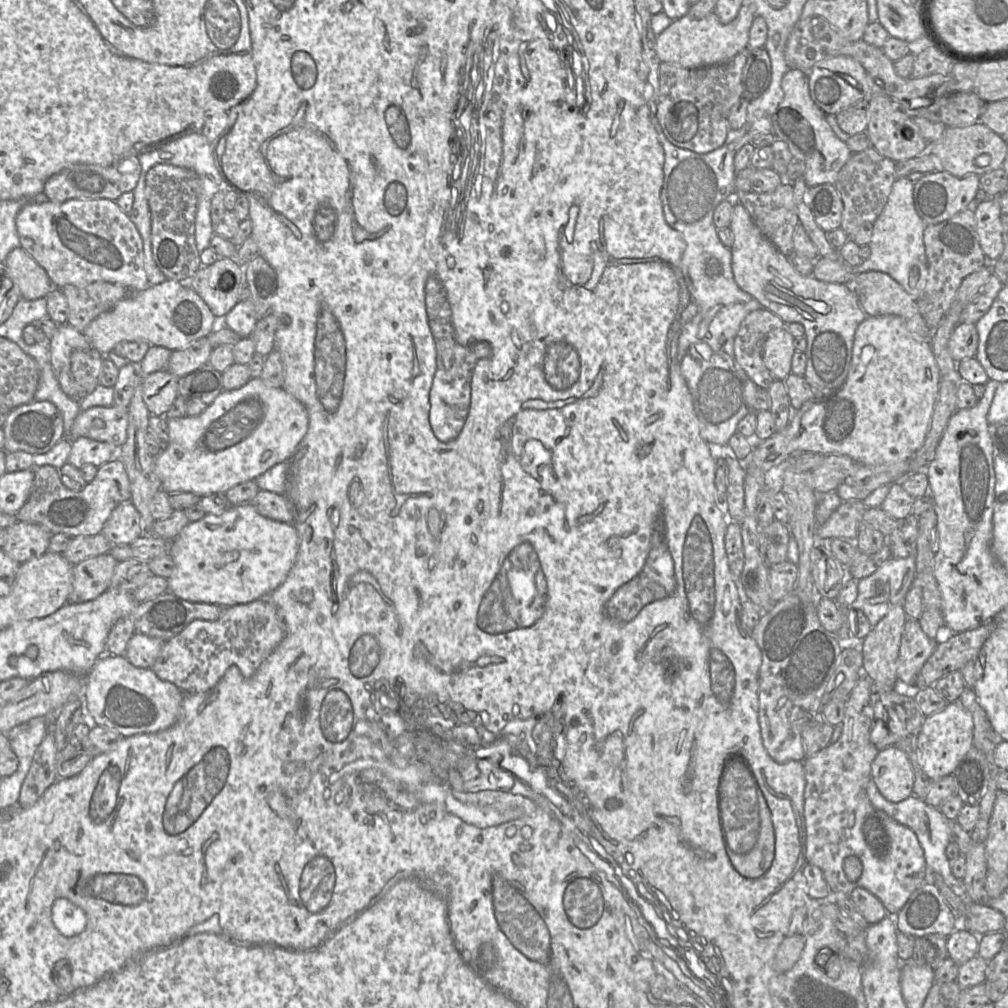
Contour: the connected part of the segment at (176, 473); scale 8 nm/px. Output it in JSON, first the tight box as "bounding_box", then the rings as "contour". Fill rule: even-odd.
{"bounding_box":[155,377,309,497],"contour":[[[260,377],[251,378],[244,386],[222,391],[198,416],[166,419],[169,445],[155,458],[161,489],[169,494],[192,492],[201,497],[225,493],[230,488],[254,480],[268,469],[288,461],[307,433],[309,418],[304,405],[282,387],[267,386]]]}

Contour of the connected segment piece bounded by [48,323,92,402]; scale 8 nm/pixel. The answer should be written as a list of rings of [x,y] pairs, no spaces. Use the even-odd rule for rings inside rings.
[[[64,323],[58,324],[48,346],[53,372],[61,389],[67,396],[80,402],[89,393],[75,381],[70,356],[75,350],[89,350],[92,348],[90,343],[82,332]]]

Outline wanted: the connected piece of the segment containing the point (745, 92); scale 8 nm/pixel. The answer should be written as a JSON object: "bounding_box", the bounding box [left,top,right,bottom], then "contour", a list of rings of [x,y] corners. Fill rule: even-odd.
{"bounding_box":[741,49,771,102],"contour":[[[766,49],[748,50],[741,75],[741,97],[750,102],[760,97],[770,85],[771,74],[771,60]]]}

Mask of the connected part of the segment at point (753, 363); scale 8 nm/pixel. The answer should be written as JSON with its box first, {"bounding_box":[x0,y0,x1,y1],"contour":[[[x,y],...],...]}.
{"bounding_box":[734,309,785,389],"contour":[[[768,309],[750,312],[741,322],[734,339],[734,355],[747,376],[762,389],[768,389],[774,378],[763,362],[763,343],[767,334],[785,323]]]}

